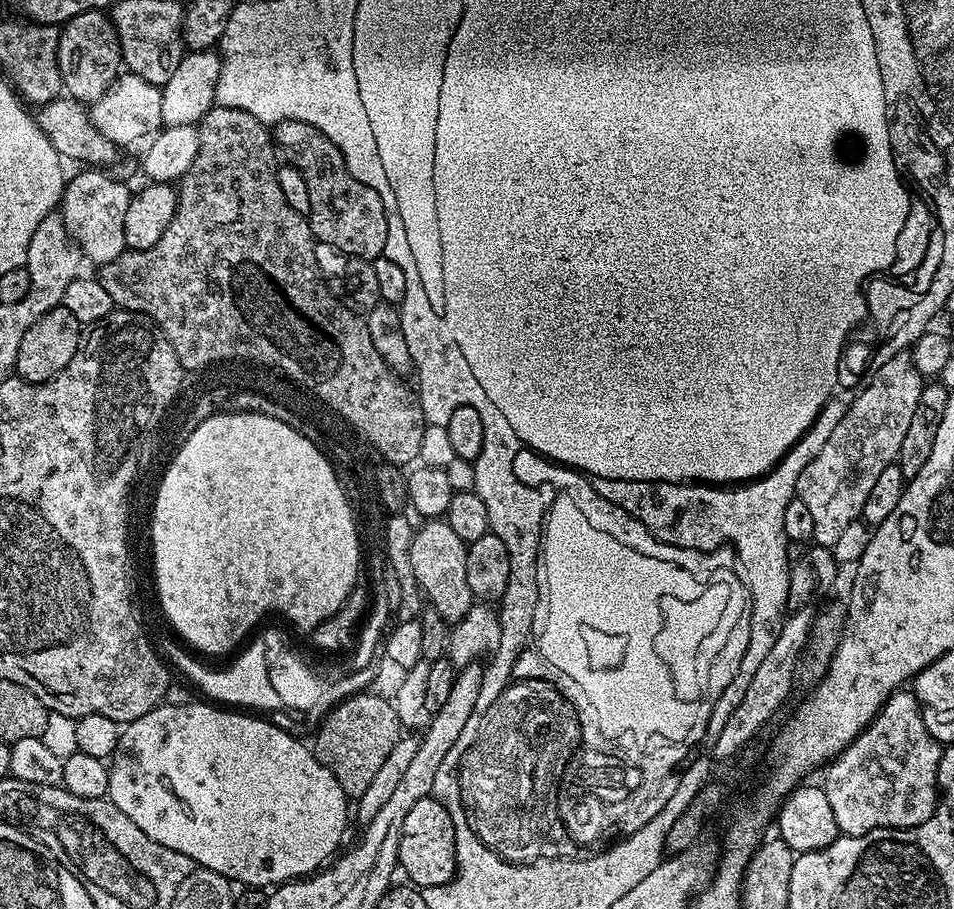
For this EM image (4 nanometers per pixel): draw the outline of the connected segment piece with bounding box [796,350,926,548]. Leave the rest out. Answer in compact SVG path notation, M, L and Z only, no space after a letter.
M893 351L885 359L884 365L876 371L872 381L851 397L852 405L845 410L844 417L828 428L828 436L822 441L819 450L802 470L802 474L798 474L796 496L806 502L806 507L814 518L812 540L824 547L832 548L841 537L842 530L861 519L864 503L866 498L870 498L870 489L878 479L878 474L882 474L882 470L890 467L900 455L902 438L906 438L910 418L914 418L914 406L918 406L920 391L926 383L921 369L912 365L911 355L907 351L900 351Z

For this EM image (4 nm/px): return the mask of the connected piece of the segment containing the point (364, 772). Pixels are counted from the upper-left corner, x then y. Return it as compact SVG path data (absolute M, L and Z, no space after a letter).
M361 690L355 696L340 701L319 725L314 755L322 766L334 774L338 786L342 786L345 796L359 798L370 786L374 774L382 767L382 762L394 750L400 741L402 725L391 700L375 697L367 690Z

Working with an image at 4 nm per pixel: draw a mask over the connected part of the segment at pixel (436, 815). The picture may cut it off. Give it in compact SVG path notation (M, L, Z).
M431 795L414 802L402 818L396 840L398 868L413 880L409 881L417 889L445 884L456 875L456 830L454 818L445 810L443 803Z

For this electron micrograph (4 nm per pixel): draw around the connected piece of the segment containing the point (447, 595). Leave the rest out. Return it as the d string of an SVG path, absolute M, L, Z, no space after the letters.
M432 518L425 528L411 533L409 542L409 562L417 585L430 603L431 611L437 612L444 619L445 625L451 626L460 621L471 610L474 597L470 584L466 582L466 554L468 545L454 530L450 530L447 519Z

